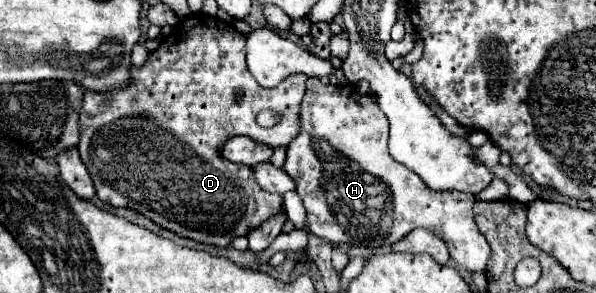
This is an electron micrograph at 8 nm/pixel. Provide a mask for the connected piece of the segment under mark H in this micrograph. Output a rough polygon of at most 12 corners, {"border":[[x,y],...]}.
{"border":[[308,78],[284,172],[310,234],[386,248],[416,228],[468,272],[468,192],[388,154],[370,94]]}

